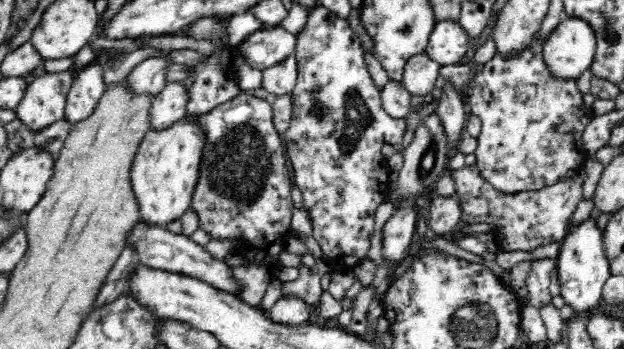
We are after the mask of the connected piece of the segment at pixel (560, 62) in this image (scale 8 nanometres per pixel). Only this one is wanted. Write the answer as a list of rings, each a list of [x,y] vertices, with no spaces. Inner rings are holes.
[[[565,18],[547,36],[543,59],[556,78],[579,78],[590,68],[597,48],[593,30],[583,18]]]

